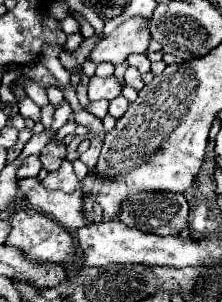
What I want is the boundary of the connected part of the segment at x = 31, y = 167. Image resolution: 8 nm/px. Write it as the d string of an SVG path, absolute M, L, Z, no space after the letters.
M28 156L24 160L24 164L18 168L18 178L30 178L30 176L38 176L42 164L40 164L40 158L38 156Z

